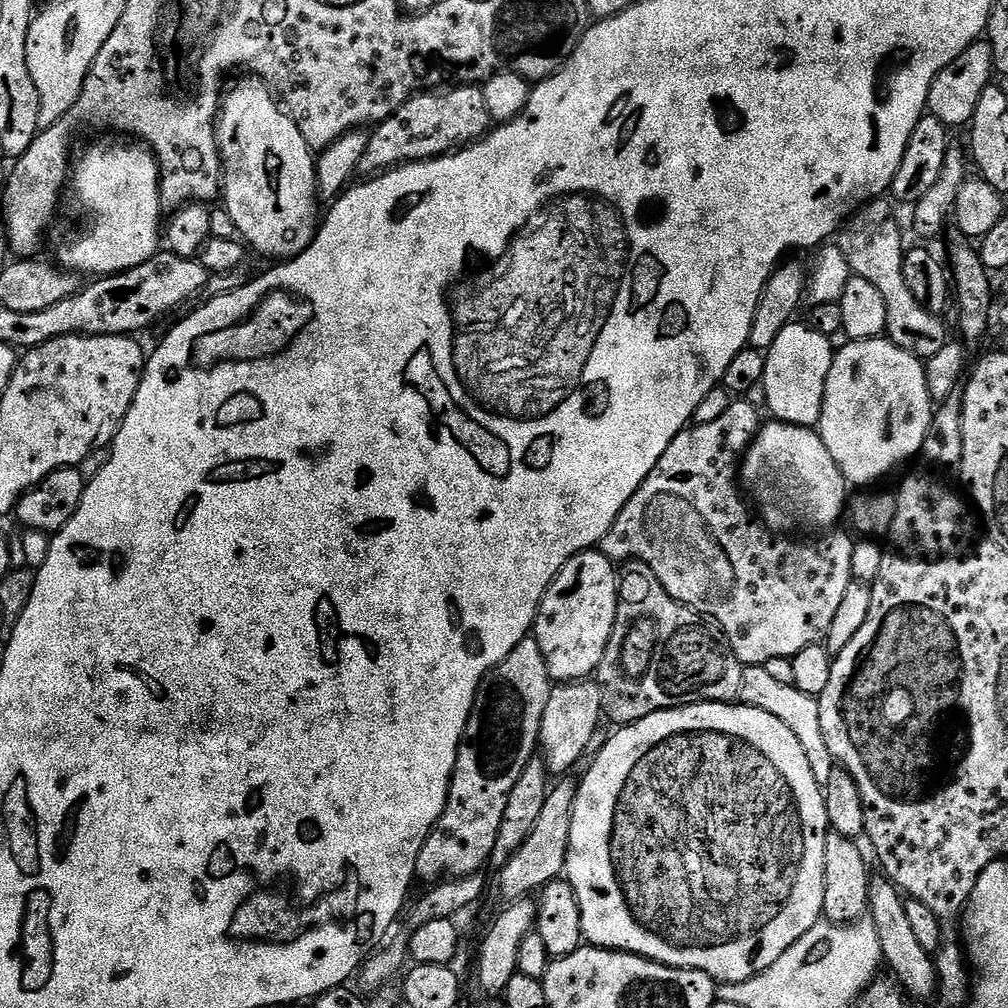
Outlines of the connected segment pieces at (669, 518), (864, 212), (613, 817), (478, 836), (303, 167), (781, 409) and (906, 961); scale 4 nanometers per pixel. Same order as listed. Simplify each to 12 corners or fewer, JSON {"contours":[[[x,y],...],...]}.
{"contours":[[[748,398],[666,446],[598,545],[743,665],[821,643],[853,537],[744,505]],[[884,198],[844,221],[851,275],[878,286],[887,339],[925,361],[949,343],[910,294],[906,243]],[[743,702],[615,729],[593,948],[737,984],[824,914],[824,789]],[[535,638],[484,675],[421,881],[491,861],[537,755],[552,676]],[[263,80],[223,93],[222,206],[273,261],[318,227],[317,157]],[[793,322],[766,350],[761,389],[785,424],[815,427],[833,341]],[[883,874],[869,882],[874,930],[895,983],[937,995],[934,960],[916,941],[905,897]]]}

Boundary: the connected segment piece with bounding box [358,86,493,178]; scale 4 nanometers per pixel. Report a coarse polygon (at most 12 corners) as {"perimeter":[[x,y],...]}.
{"perimeter":[[483,87],[412,96],[371,129],[359,175],[487,136]]}

